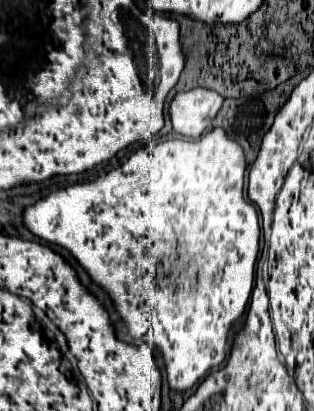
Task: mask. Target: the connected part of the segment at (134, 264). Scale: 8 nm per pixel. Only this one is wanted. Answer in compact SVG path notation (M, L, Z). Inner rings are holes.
M214 127L212 131L208 131L204 137L200 137L198 141L180 141L180 139L170 139L170 141L162 141L156 145L146 145L144 149L136 151L132 157L124 156L118 160L118 154L110 160L103 162L95 169L93 173L92 183L82 183L90 181L80 181L74 185L68 185L64 189L58 189L46 197L42 197L40 201L36 201L34 205L26 207L22 213L22 221L24 227L34 233L36 237L54 243L58 247L64 247L66 251L70 251L70 255L84 267L92 279L92 283L96 283L106 289L106 293L114 302L115 308L120 313L120 317L126 323L127 333L132 336L136 343L148 342L164 359L164 369L166 369L166 377L168 377L168 387L172 391L188 391L192 389L198 381L202 381L210 371L218 369L222 365L222 361L228 355L230 349L230 333L236 327L236 323L242 319L246 305L250 301L250 293L254 287L254 269L256 269L256 259L258 259L258 251L260 251L260 223L258 223L258 211L256 207L244 199L244 171L246 171L246 159L244 159L244 151L242 147L238 147L238 143L234 143L234 139L230 139L230 135L226 135L222 131L222 127ZM178 193L198 193L204 195L206 199L206 209L204 209L204 217L200 217L200 209L196 209L196 199L178 199Z

